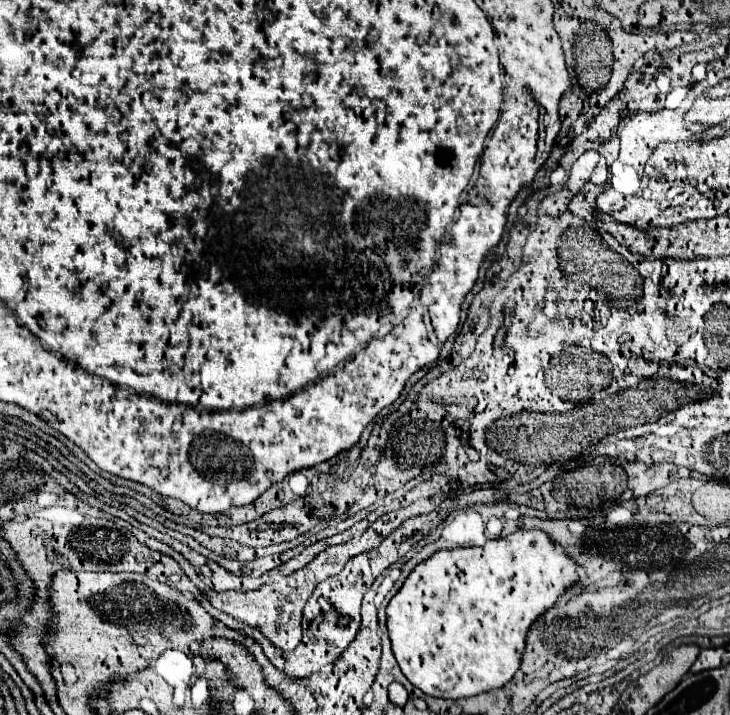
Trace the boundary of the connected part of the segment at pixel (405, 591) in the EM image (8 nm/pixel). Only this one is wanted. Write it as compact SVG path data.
M517 531L483 547L441 549L411 571L387 607L387 629L397 663L403 675L431 697L463 699L503 687L519 669L527 627L577 581L575 561L551 545L543 531Z

